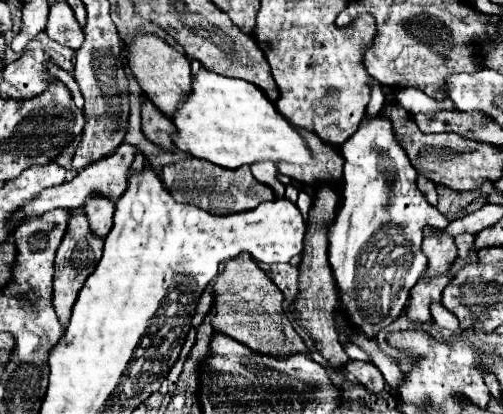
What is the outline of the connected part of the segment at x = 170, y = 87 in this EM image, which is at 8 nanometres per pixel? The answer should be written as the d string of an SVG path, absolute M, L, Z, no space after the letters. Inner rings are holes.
M141 35L133 41L133 49L127 53L129 65L139 81L139 85L143 87L145 95L149 97L149 101L169 119L175 115L179 103L191 93L191 83L193 83L193 75L191 75L191 67L189 67L189 59L171 49L163 39L159 37L149 37L149 35Z

